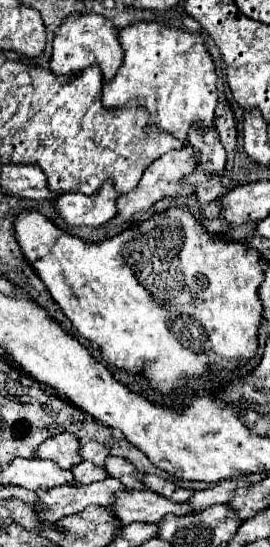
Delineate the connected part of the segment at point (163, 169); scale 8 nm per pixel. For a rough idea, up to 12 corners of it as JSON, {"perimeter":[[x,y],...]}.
{"perimeter":[[191,145],[147,167],[137,189],[117,199],[101,229],[127,227],[165,197],[181,197],[179,179],[195,171]]}

